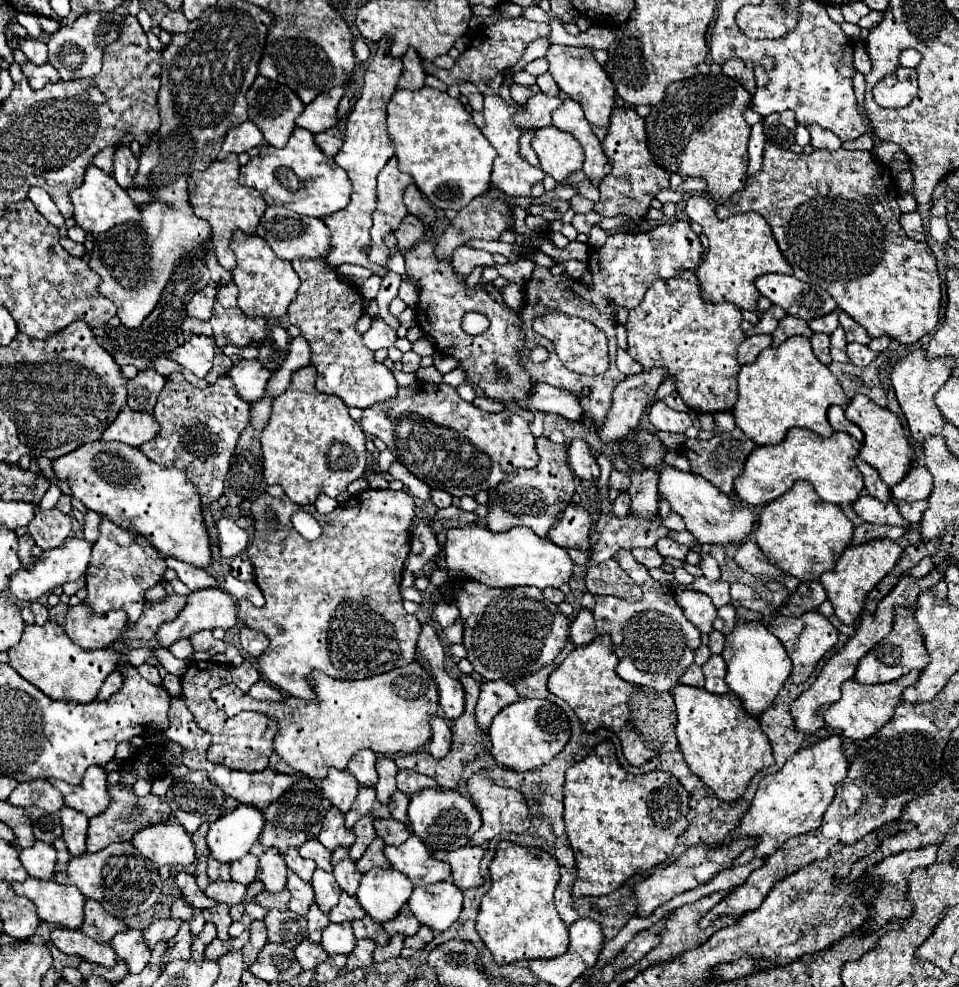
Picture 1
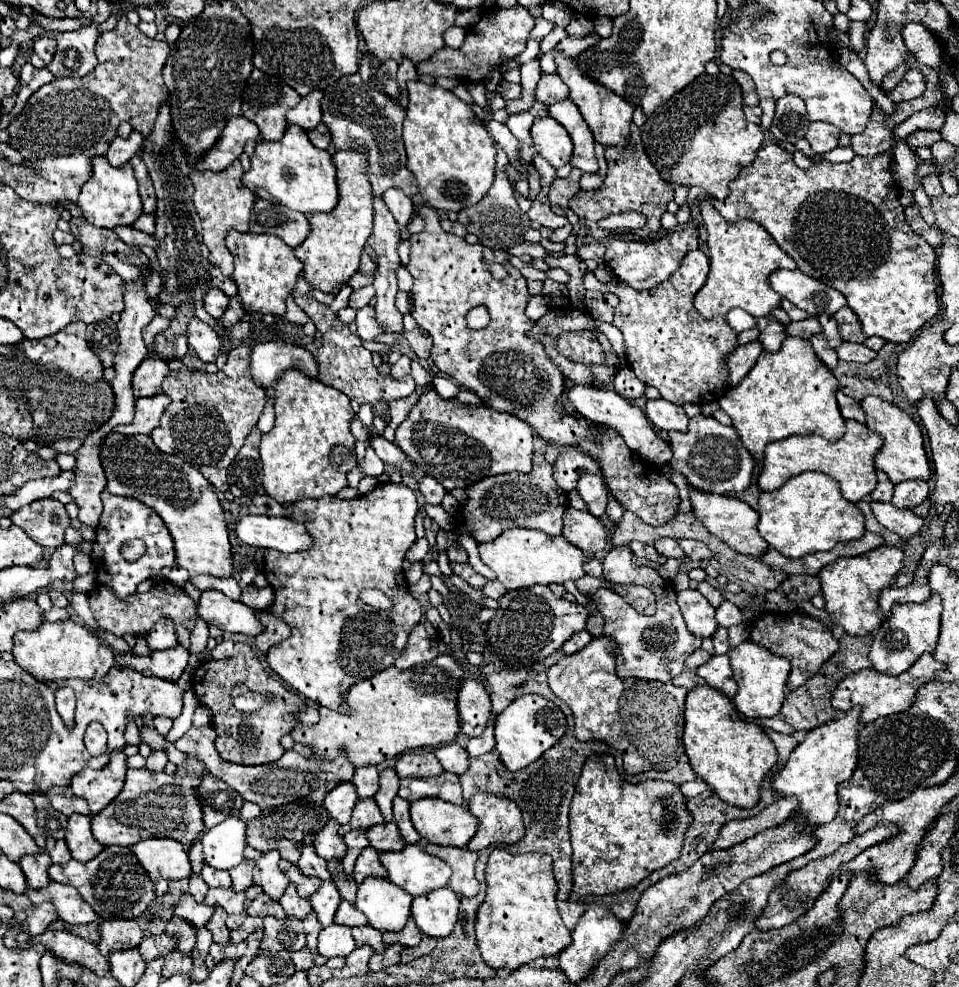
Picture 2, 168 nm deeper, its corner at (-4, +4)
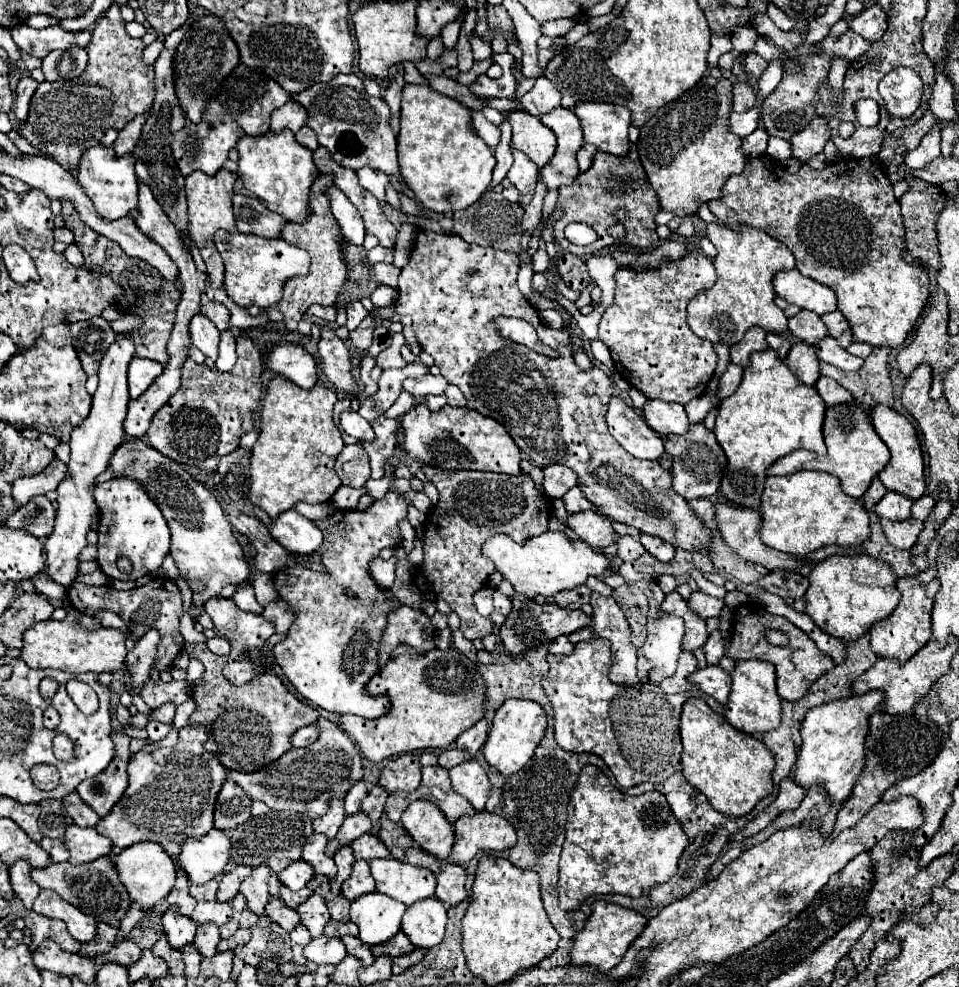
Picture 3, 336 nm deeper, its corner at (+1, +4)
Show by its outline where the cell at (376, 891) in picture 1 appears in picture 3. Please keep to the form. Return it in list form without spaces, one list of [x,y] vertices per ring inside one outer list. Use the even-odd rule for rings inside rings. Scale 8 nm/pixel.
[[[378,891],[362,895],[352,901],[350,921],[360,927],[360,939],[368,945],[378,945],[392,939],[400,931],[402,915],[406,911],[404,903],[380,895]]]

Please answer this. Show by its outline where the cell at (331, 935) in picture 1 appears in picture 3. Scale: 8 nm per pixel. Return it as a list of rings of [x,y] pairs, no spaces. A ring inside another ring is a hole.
[[[320,935],[316,939],[312,939],[306,949],[304,949],[304,955],[308,961],[316,963],[316,965],[322,965],[322,963],[340,963],[344,957],[346,957],[346,947],[342,943],[340,937],[326,937],[326,935]]]

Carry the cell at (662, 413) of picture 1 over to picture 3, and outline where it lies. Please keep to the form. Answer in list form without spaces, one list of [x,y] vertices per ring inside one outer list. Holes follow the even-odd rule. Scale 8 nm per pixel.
[[[648,401],[644,405],[644,419],[660,435],[684,435],[688,431],[686,411],[678,403]]]

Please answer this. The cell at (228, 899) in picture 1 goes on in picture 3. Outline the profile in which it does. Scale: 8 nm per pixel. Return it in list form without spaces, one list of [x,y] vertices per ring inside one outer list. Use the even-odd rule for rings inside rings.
[[[198,901],[192,919],[202,925],[202,923],[216,923],[224,925],[232,919],[232,905],[230,903],[220,903],[220,901]]]

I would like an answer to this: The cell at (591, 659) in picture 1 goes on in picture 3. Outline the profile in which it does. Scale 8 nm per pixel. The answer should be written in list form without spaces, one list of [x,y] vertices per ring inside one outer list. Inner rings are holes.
[[[590,639],[576,643],[572,655],[556,657],[549,653],[547,661],[550,669],[544,679],[542,687],[550,697],[554,707],[554,735],[556,743],[574,753],[596,753],[606,761],[610,771],[614,773],[620,787],[628,789],[638,783],[650,781],[650,775],[662,775],[662,781],[670,777],[680,763],[682,743],[680,743],[680,711],[686,701],[686,693],[666,695],[658,685],[614,685],[608,679],[608,665],[610,665],[610,641],[606,639]]]

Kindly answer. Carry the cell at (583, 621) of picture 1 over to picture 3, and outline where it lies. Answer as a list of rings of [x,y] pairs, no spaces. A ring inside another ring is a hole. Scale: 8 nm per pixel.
[[[562,635],[550,643],[550,653],[554,653],[554,655],[568,655],[568,653],[572,653],[572,649],[574,649],[574,643],[570,643],[570,639],[566,635]]]

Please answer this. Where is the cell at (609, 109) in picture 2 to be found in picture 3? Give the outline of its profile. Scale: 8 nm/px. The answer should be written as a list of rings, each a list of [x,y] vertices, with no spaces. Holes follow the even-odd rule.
[[[588,101],[576,103],[574,113],[582,123],[586,143],[596,145],[600,151],[618,157],[628,153],[630,111],[626,107]]]

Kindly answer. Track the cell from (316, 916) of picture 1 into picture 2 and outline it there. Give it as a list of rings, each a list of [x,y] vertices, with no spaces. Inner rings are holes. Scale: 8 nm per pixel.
[[[309,913],[307,919],[303,919],[303,929],[307,935],[307,949],[315,955],[317,953],[317,935],[321,931],[321,923],[315,919],[315,913]]]

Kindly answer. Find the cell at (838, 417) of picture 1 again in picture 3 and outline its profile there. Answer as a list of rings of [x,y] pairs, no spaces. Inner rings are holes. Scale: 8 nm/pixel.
[[[820,377],[814,385],[818,389],[818,393],[822,395],[822,399],[826,401],[826,405],[830,407],[836,407],[836,405],[842,405],[842,403],[852,403],[854,397],[850,395],[850,391],[846,391],[840,383],[836,383],[834,379],[828,379],[828,377]]]

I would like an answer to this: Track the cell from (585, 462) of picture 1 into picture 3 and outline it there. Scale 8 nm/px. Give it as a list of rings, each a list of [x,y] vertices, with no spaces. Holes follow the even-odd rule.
[[[572,487],[566,495],[564,495],[564,501],[566,501],[566,511],[568,513],[580,513],[580,511],[586,511],[586,509],[592,509],[596,511],[596,507],[582,495],[582,487]]]

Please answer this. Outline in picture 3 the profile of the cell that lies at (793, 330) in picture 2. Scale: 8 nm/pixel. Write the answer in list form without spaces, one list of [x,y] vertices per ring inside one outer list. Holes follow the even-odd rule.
[[[768,333],[766,341],[768,341],[768,347],[770,347],[770,349],[778,351],[780,359],[786,359],[786,355],[788,355],[790,347],[794,345],[794,339],[792,339],[792,337],[788,337],[788,335],[774,335],[774,333]]]

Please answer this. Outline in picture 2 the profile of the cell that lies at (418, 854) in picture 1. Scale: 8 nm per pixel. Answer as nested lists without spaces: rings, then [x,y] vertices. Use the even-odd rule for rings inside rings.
[[[421,845],[383,853],[379,861],[387,869],[387,879],[413,897],[445,887],[451,877],[447,863],[427,855]]]

